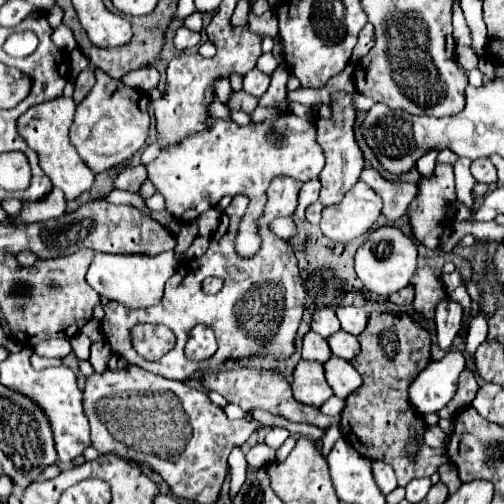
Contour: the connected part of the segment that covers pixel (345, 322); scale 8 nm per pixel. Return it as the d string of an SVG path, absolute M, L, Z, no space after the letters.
M340 306L336 310L336 316L342 324L342 330L346 330L348 334L354 334L354 336L358 336L366 328L366 322L368 322L368 314L356 306Z

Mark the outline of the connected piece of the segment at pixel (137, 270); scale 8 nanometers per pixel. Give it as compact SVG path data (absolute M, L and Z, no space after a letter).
M162 252L158 256L134 256L134 254L96 254L86 280L88 284L104 298L104 300L116 300L128 308L148 308L160 302L160 294L164 290L166 280L174 274L178 266L178 258L172 252Z

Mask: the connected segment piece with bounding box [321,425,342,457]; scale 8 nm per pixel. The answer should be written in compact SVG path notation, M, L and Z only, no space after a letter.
M332 425L325 430L324 438L322 439L321 453L324 457L330 453L335 442L342 437L342 433L338 425Z

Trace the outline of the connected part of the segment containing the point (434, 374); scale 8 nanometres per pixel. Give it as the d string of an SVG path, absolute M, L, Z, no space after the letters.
M450 350L442 360L430 362L408 388L408 398L416 414L424 416L442 410L452 400L462 370L464 354L460 350Z

